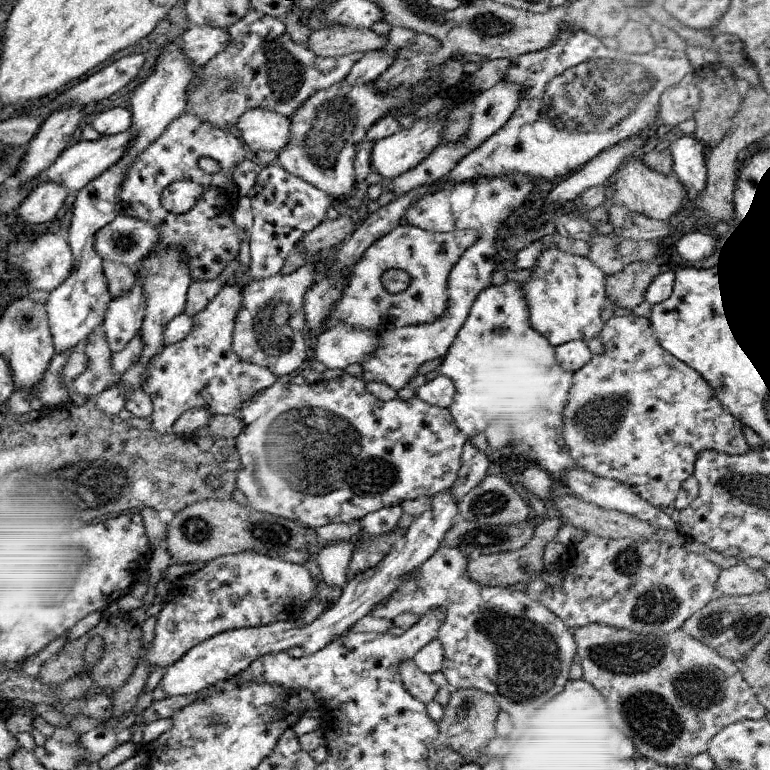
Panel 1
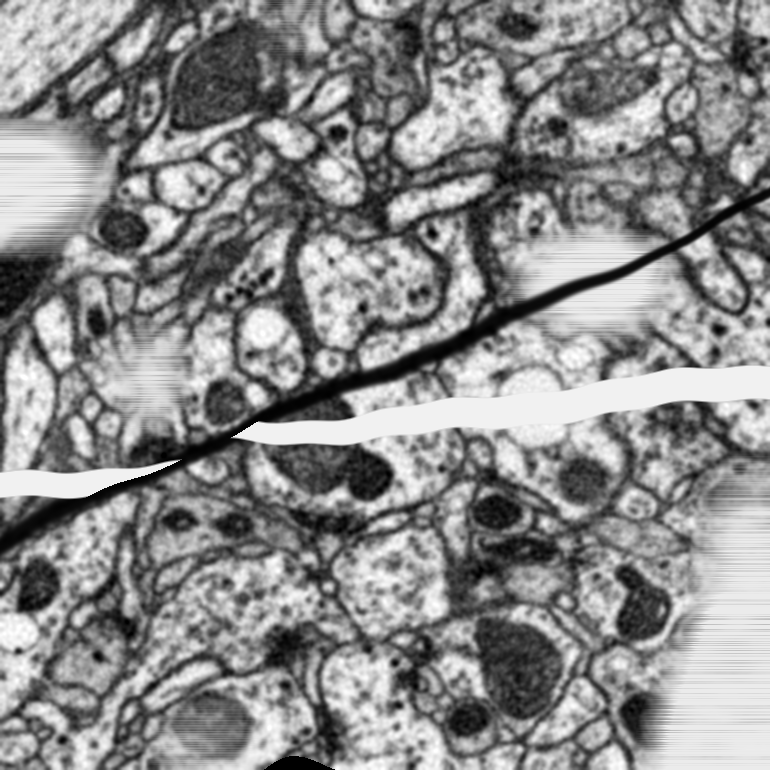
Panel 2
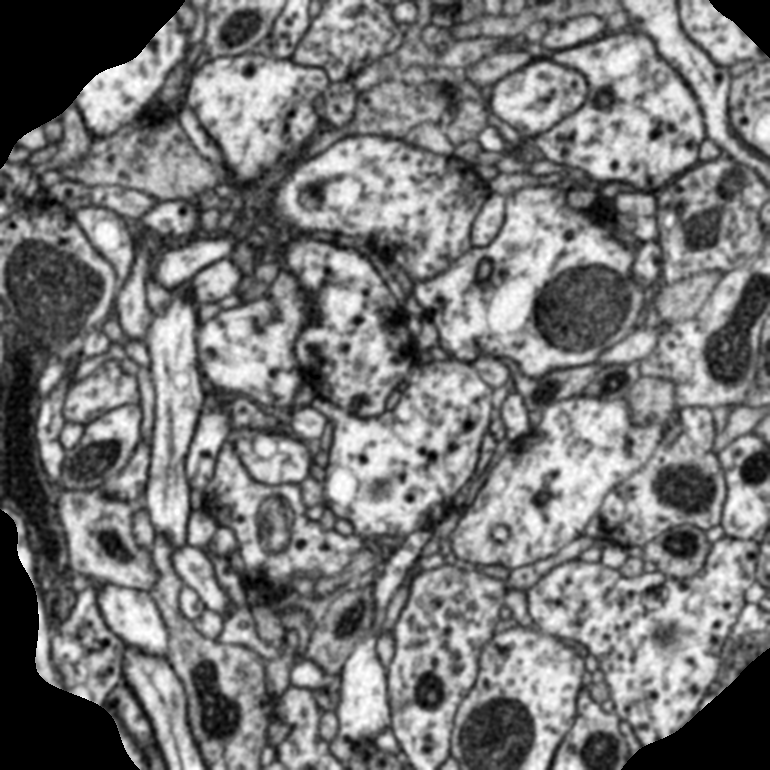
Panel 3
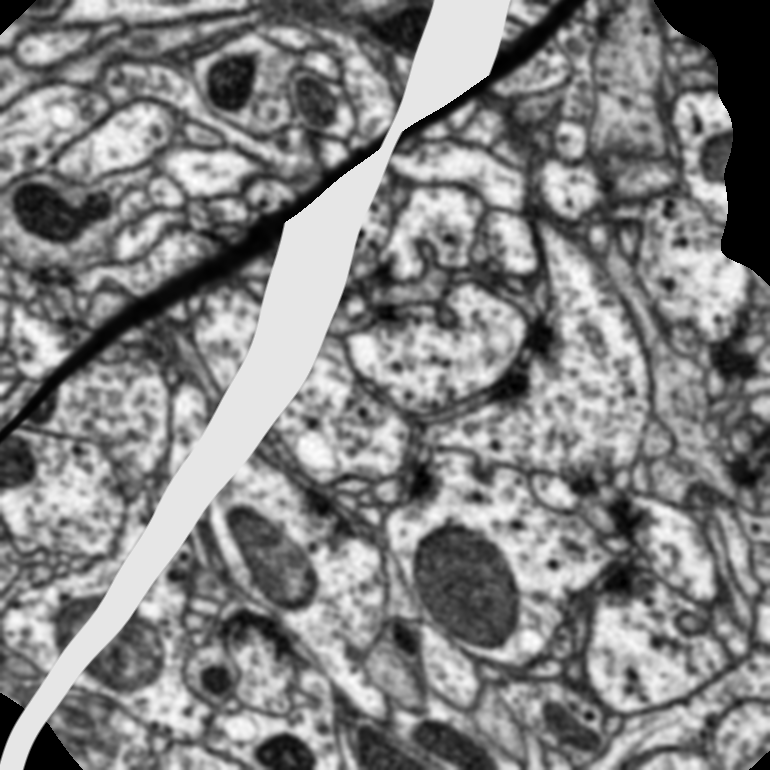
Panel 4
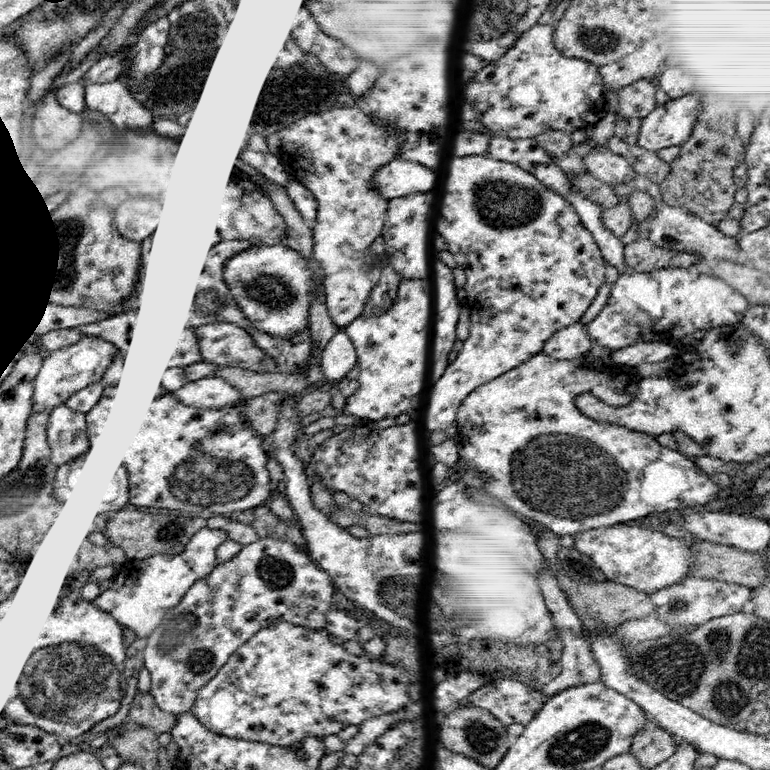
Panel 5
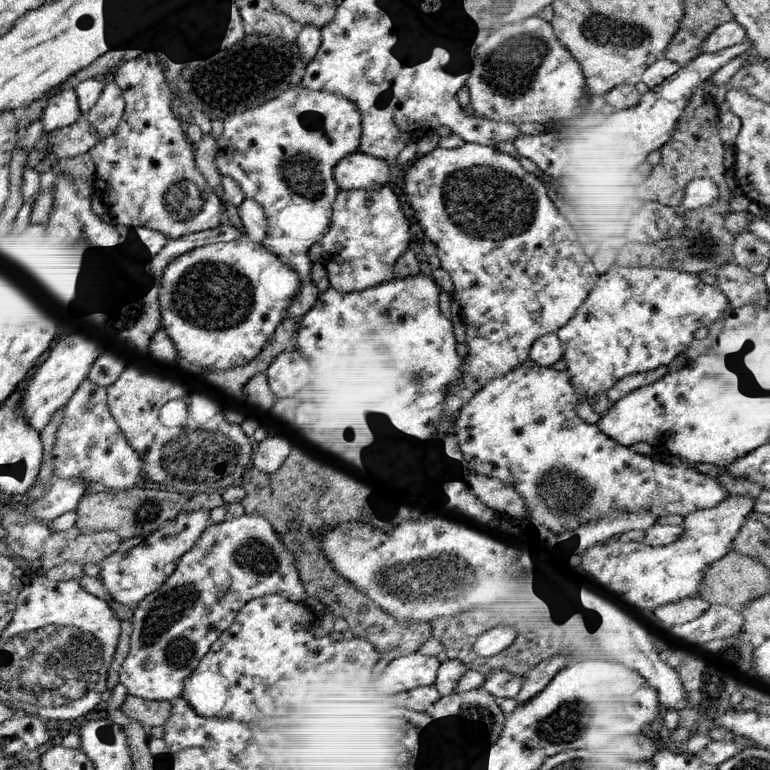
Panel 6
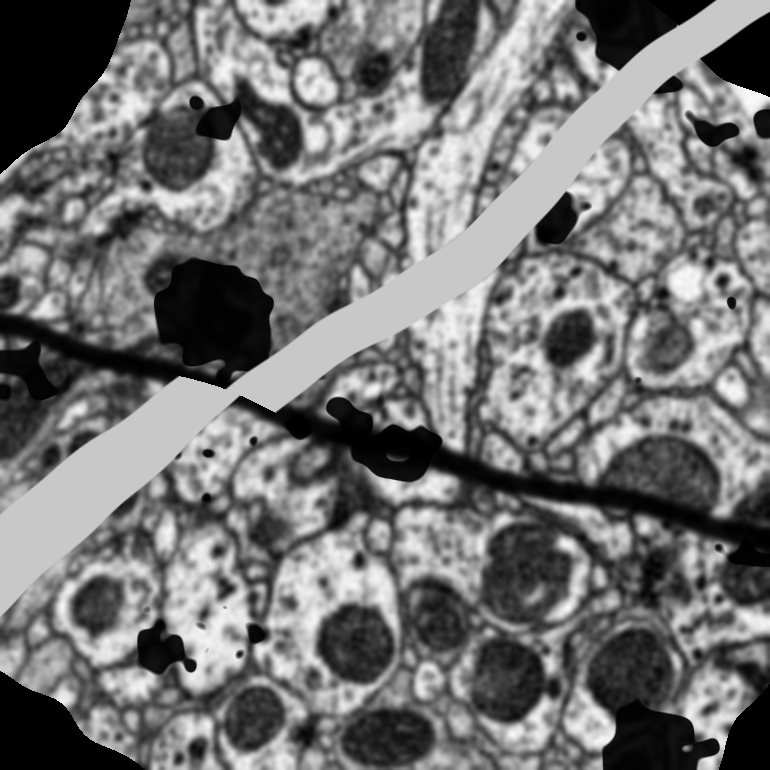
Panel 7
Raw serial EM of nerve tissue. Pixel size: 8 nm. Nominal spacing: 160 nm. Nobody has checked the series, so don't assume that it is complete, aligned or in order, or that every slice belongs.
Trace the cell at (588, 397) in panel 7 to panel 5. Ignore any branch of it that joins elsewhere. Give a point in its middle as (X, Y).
(273, 284)

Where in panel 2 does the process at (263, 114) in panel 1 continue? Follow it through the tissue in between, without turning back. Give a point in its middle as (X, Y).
(292, 142)

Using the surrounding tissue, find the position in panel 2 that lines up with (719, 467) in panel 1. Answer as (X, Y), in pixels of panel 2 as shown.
(717, 476)

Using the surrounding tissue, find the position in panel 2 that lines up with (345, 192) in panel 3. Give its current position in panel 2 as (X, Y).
(501, 231)

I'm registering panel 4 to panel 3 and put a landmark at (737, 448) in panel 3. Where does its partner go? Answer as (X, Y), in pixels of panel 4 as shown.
(324, 740)

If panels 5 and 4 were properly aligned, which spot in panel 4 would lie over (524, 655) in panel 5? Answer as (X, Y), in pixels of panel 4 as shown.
(299, 662)

